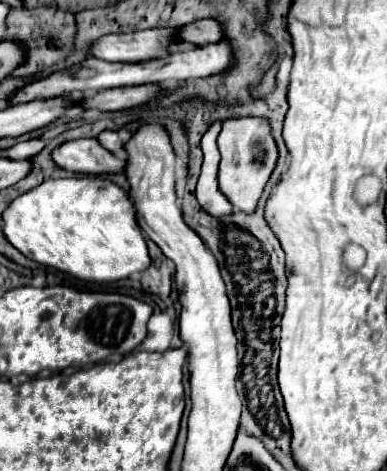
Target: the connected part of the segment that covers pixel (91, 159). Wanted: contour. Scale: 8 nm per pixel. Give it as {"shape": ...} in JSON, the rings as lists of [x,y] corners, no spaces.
{"shape":[[[97,139],[67,141],[53,149],[51,159],[61,169],[67,169],[73,173],[85,173],[85,175],[125,171],[125,161],[113,157],[103,147],[99,147]]]}

